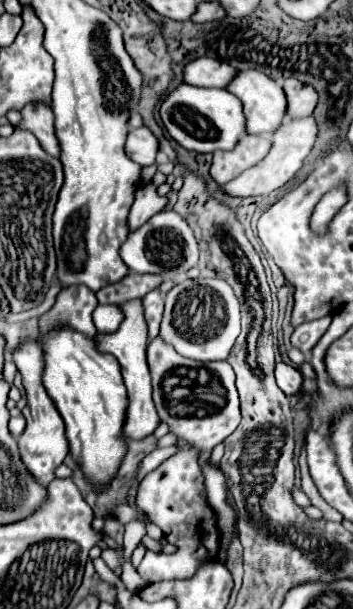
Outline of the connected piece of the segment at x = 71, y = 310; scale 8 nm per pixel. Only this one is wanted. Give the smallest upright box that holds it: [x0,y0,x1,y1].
[40,285,98,335]

